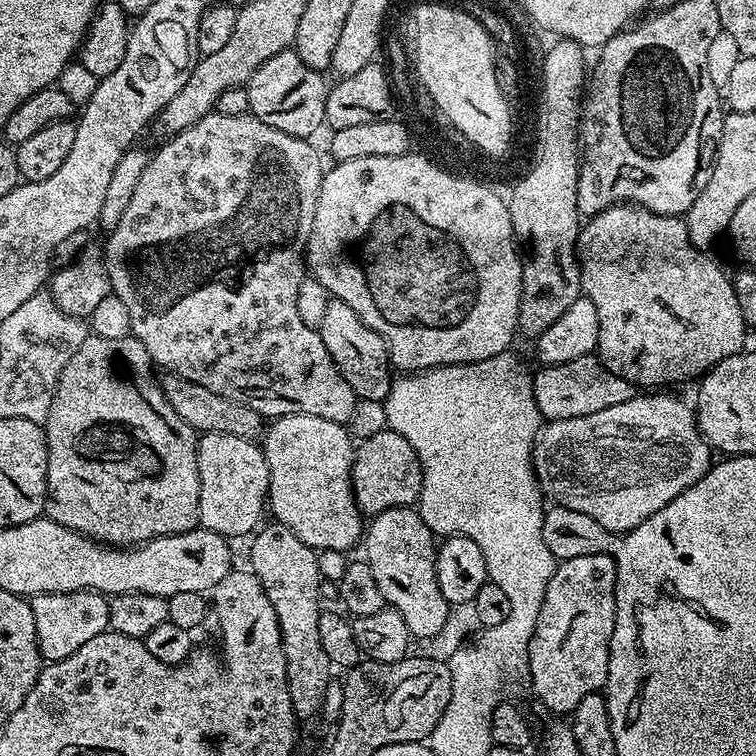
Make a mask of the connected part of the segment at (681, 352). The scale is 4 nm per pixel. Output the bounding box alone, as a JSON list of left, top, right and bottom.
[578,206,746,390]

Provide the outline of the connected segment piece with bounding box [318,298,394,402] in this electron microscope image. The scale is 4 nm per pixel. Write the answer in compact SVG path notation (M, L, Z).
M335 298L329 299L318 331L330 358L339 366L342 378L350 382L350 390L354 390L356 397L381 402L388 399L394 375L392 376L393 369L390 367L388 346L378 333L370 330L370 326L366 326L366 322L362 322L362 318L358 318L358 314L354 314L354 310L346 306L346 302Z

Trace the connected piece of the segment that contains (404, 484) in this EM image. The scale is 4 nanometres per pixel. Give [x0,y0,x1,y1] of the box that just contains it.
[352,430,424,518]

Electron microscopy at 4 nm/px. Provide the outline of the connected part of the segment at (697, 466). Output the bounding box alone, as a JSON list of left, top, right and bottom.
[532,394,714,534]

